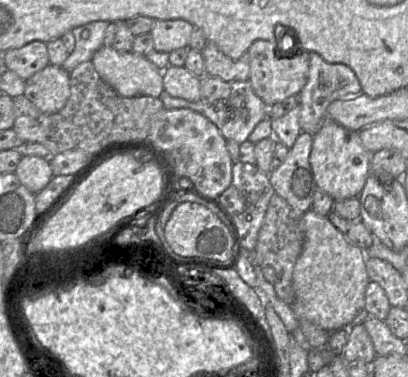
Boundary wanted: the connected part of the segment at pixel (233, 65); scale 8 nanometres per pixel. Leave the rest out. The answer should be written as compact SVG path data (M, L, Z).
M208 42L201 51L205 74L218 77L223 81L248 81L250 74L250 57L244 53L238 60L226 56L213 42Z

